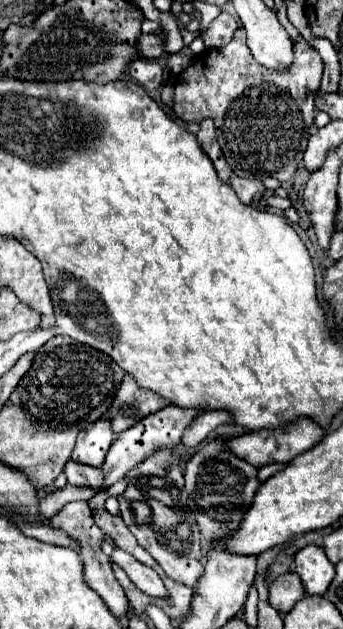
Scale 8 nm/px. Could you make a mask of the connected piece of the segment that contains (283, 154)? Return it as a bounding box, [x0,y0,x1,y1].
[171,28,323,182]

